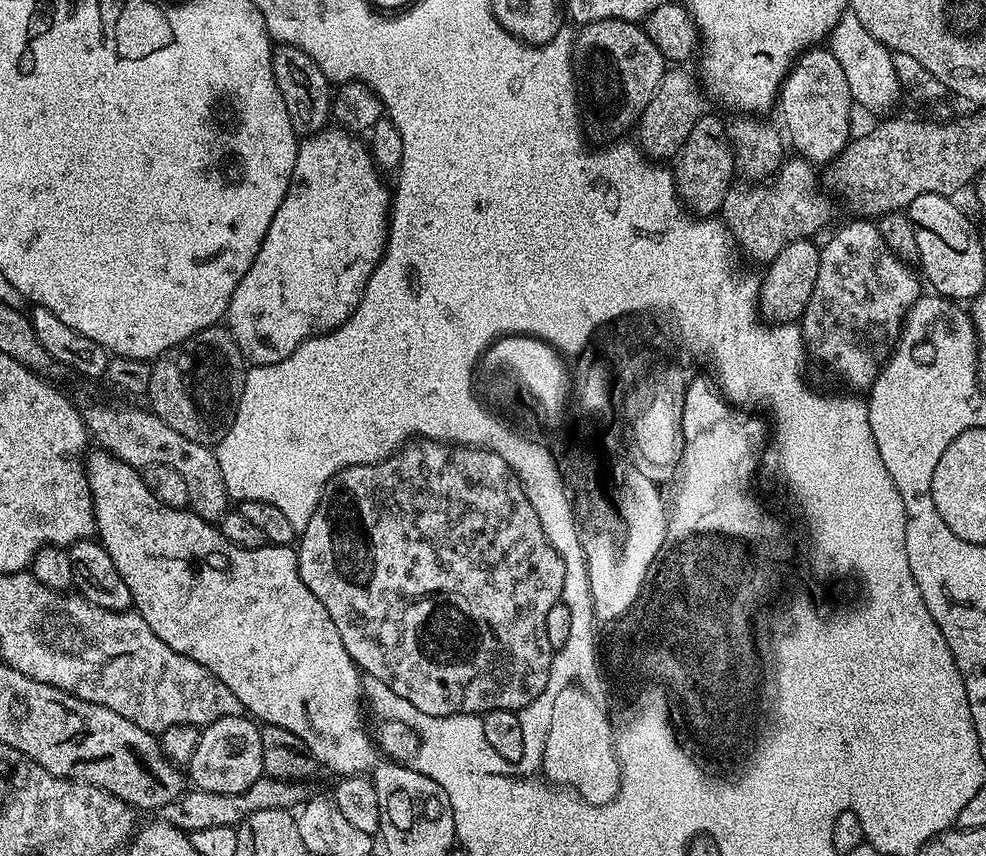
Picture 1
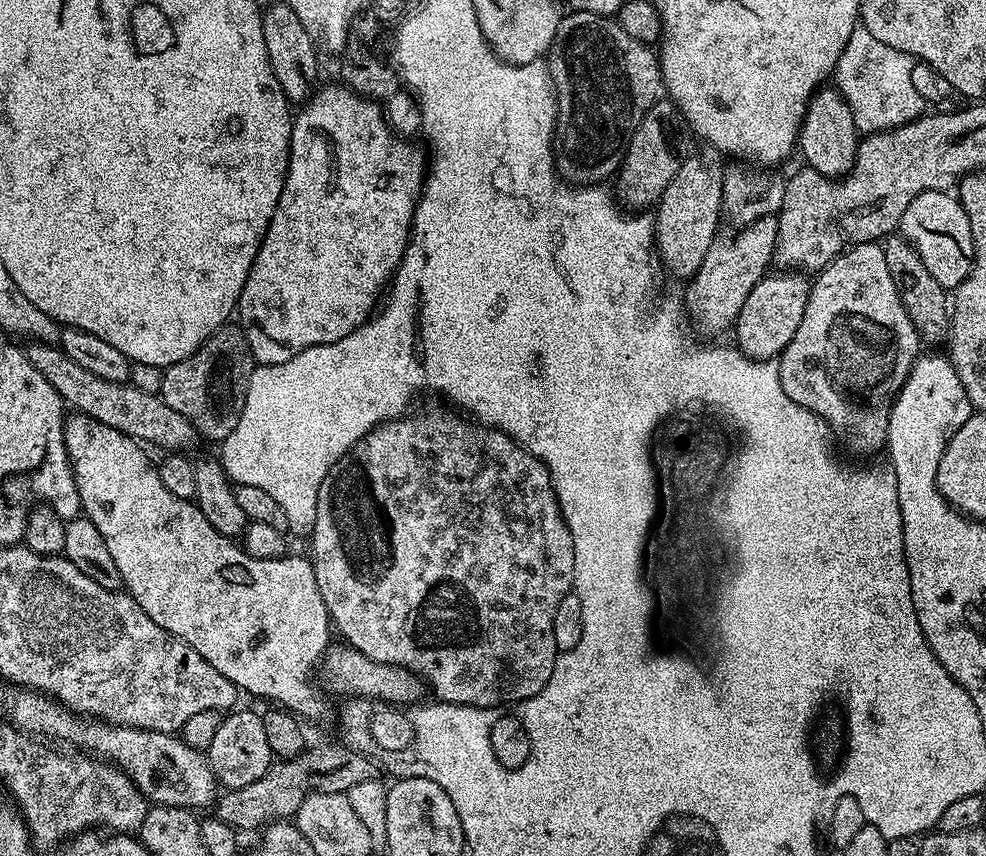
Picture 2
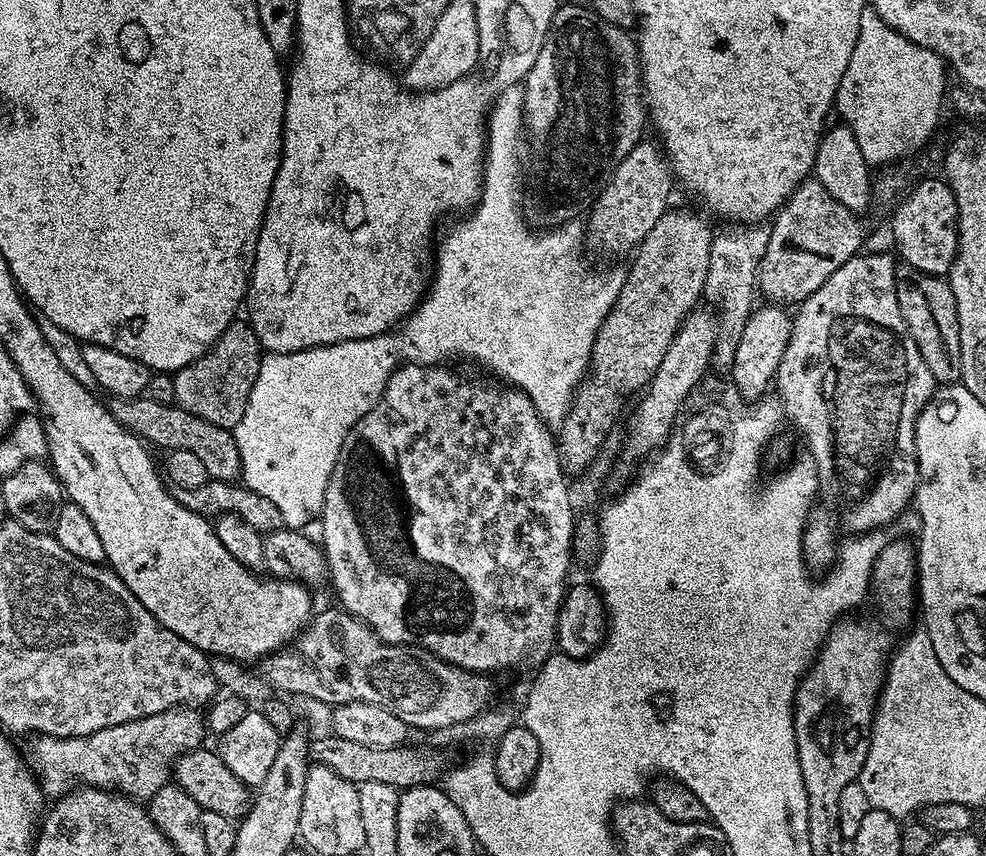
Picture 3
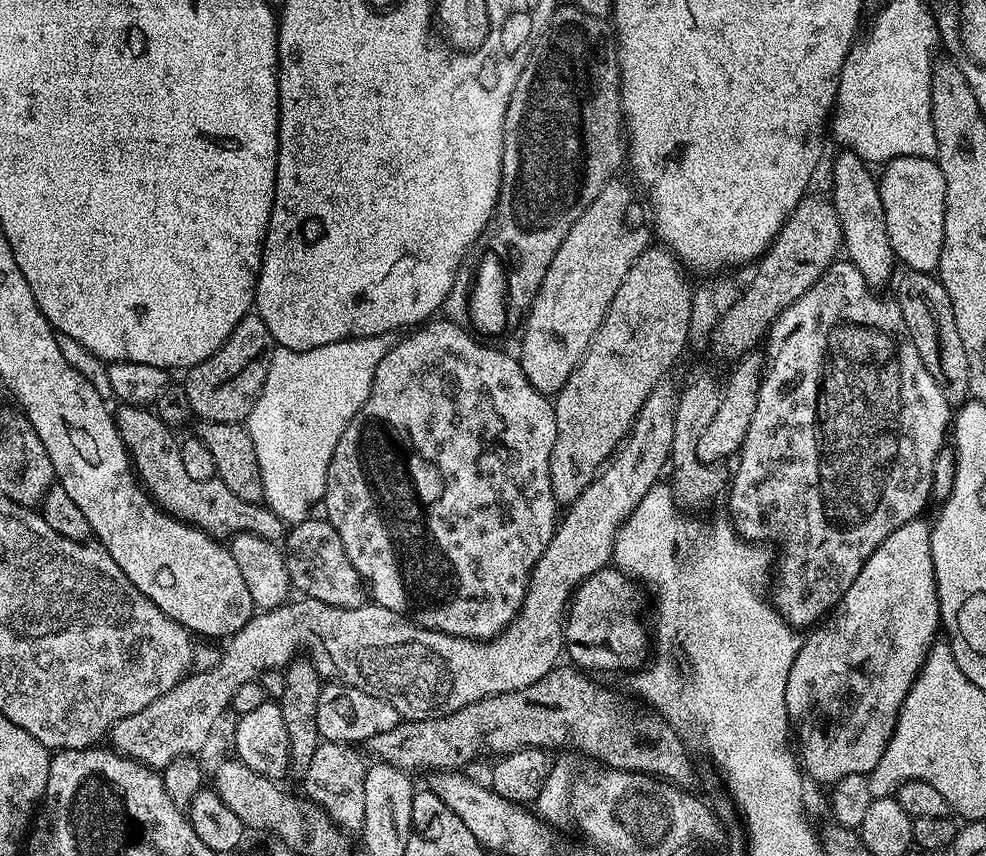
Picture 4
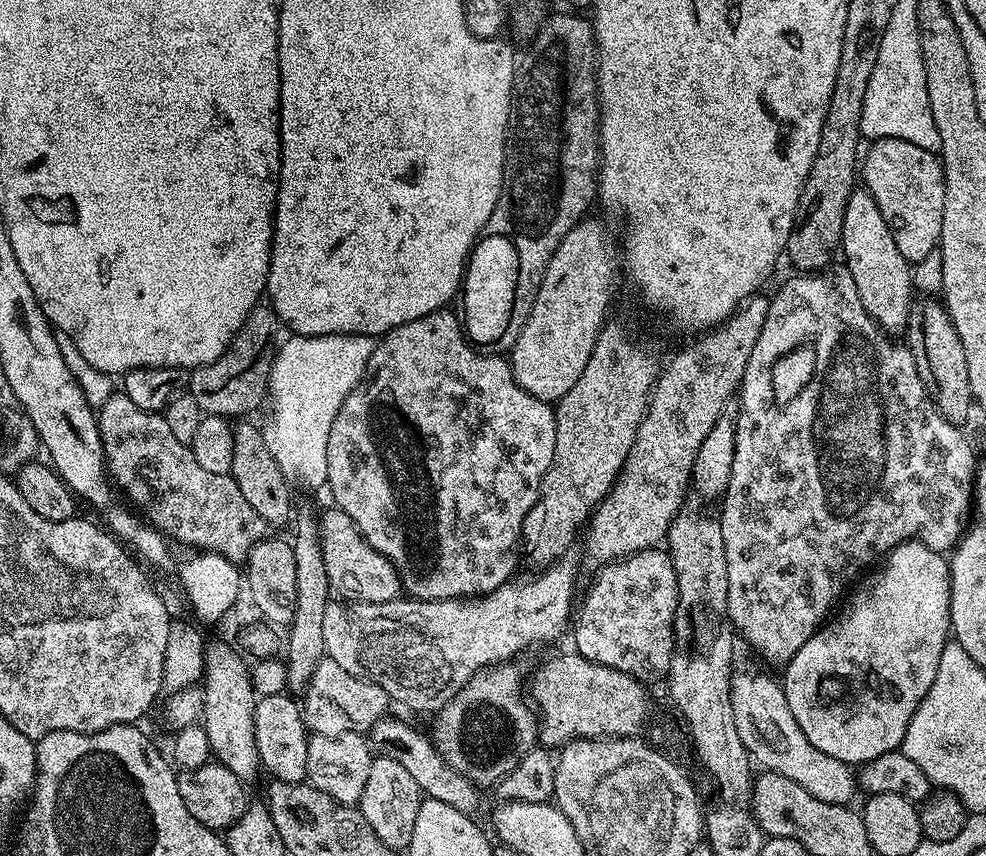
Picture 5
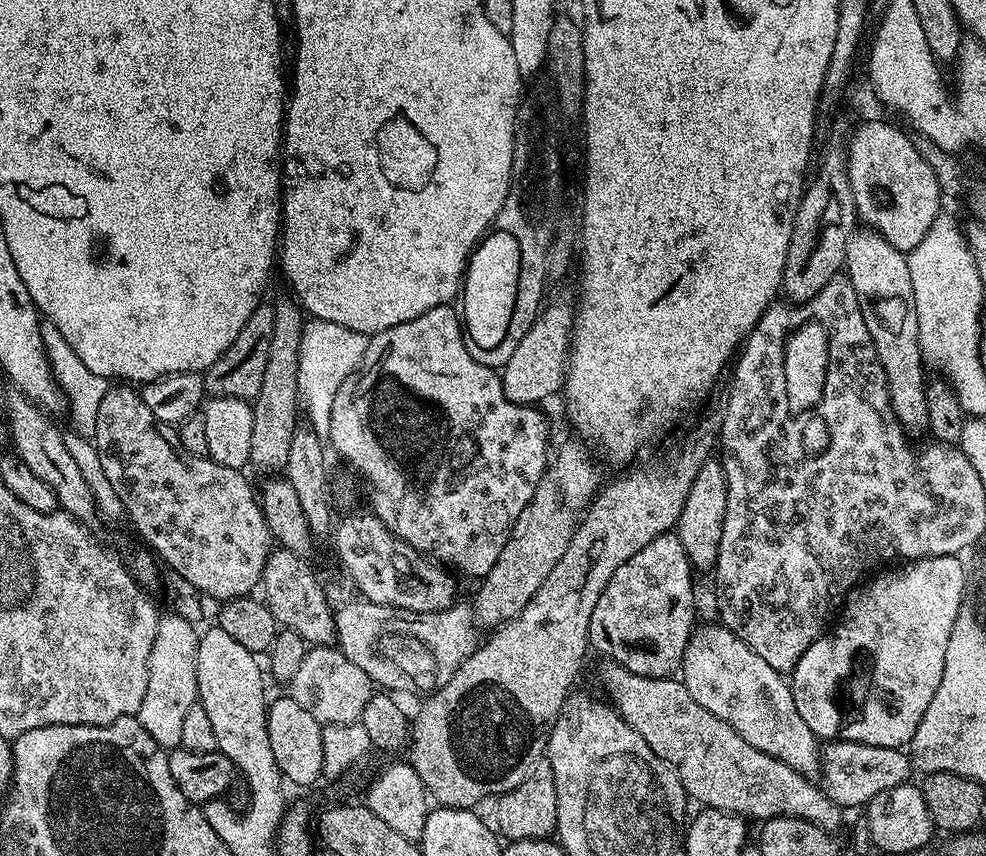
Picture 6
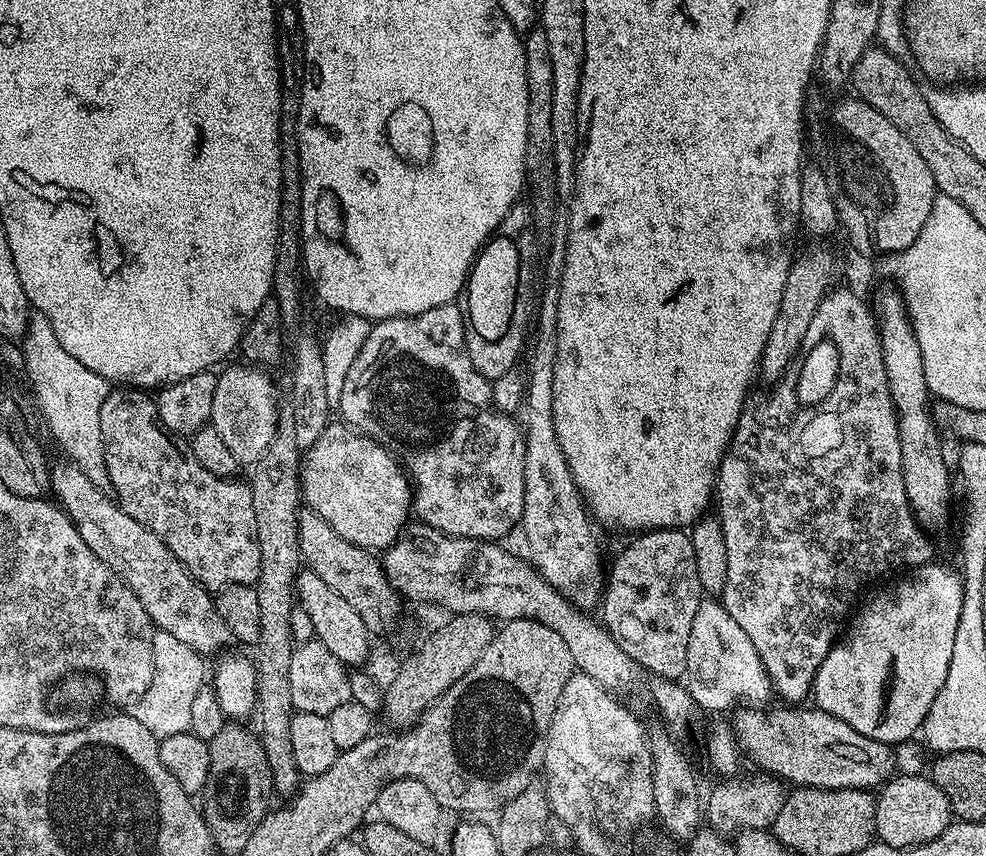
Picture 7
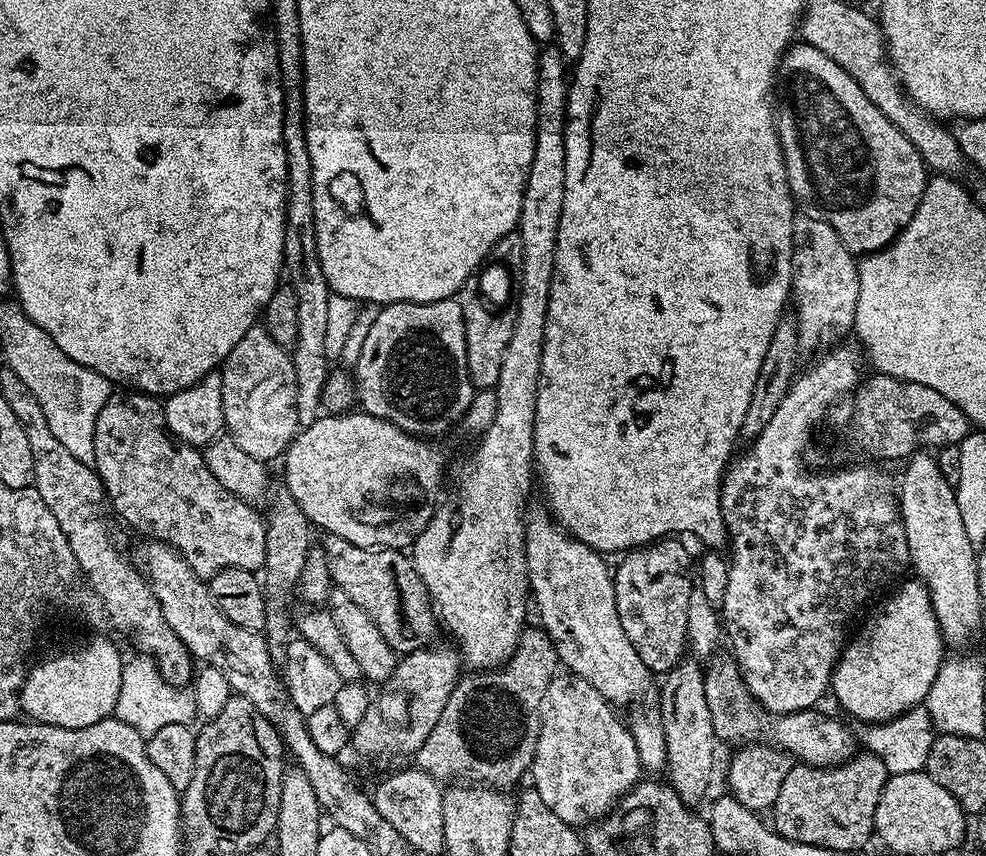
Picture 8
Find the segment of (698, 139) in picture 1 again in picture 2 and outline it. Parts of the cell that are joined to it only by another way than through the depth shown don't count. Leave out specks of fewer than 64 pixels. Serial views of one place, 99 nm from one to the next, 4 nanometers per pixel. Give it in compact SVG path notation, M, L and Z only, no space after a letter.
M700 156L681 159L678 174L674 174L670 186L666 186L654 208L654 247L661 265L667 271L669 268L676 276L691 278L702 266L710 246L721 231L723 185L721 165L711 164Z

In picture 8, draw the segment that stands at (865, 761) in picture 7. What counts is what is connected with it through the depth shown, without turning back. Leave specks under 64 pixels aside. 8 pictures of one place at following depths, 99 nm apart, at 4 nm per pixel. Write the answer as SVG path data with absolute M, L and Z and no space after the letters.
M728 654L720 655L713 655L710 660L712 665L704 668L706 706L710 706L710 718L714 722L717 741L724 743L725 740L728 744L741 743L744 746L764 741L786 750L799 763L812 764L816 768L843 764L857 755L858 747L851 730L842 721L832 716L823 716L820 710L788 712L784 716L769 715L750 694L735 659Z

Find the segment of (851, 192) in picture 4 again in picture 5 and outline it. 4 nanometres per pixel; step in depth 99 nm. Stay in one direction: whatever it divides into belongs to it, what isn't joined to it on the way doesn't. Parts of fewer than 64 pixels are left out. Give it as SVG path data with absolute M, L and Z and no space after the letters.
M863 186L853 188L846 202L840 248L844 252L843 263L850 270L850 278L854 278L854 286L858 286L858 298L862 298L862 306L866 306L866 314L870 314L872 321L884 332L903 333L908 326L914 299L914 268L906 258L902 258L902 250L894 246L890 226L886 226L886 218L882 218L878 202L874 202Z

